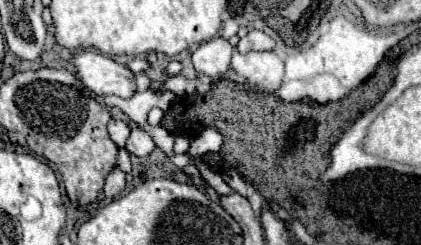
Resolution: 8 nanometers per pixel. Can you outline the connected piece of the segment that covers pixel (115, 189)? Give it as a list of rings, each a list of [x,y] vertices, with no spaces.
[[[118,167],[110,171],[110,175],[106,177],[106,185],[104,185],[104,195],[106,197],[118,197],[122,191],[124,191],[124,185],[126,185],[126,173],[120,171]]]

